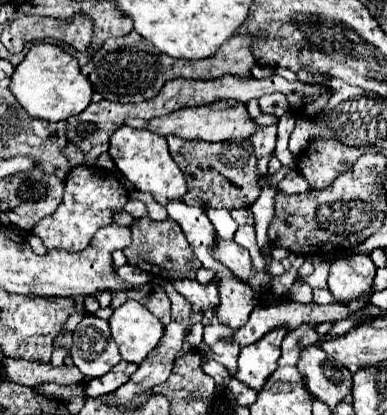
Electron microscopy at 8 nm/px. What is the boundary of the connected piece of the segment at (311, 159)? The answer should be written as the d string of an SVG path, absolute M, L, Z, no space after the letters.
M313 141L297 159L299 173L311 181L313 189L325 189L335 177L351 169L361 157L361 149L343 145L339 141Z

